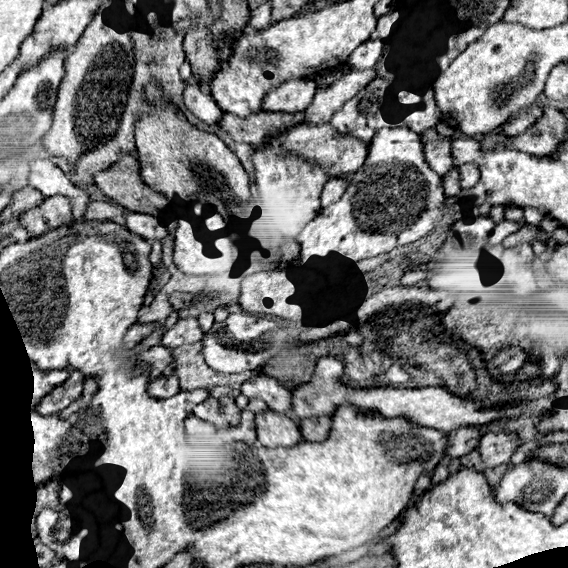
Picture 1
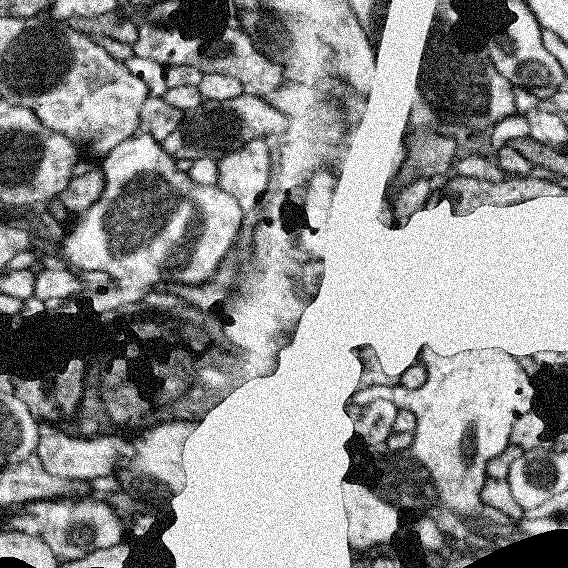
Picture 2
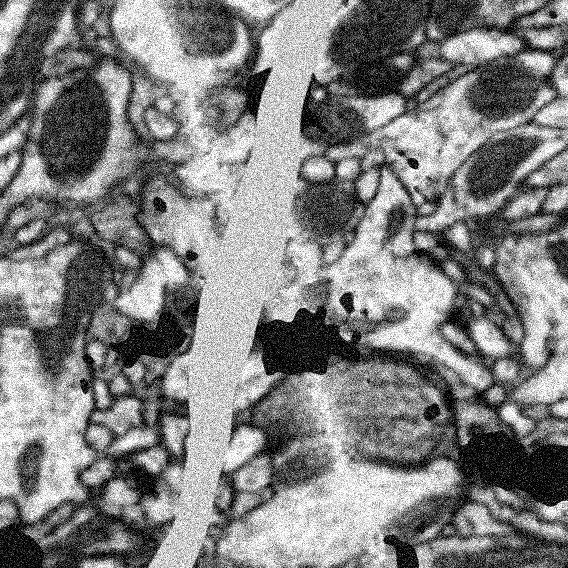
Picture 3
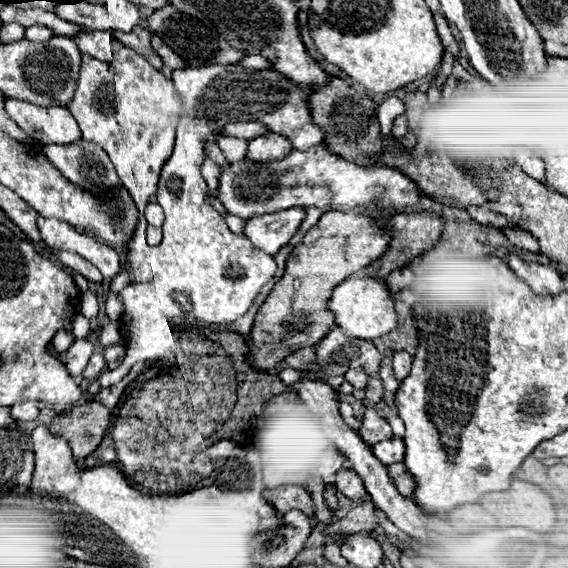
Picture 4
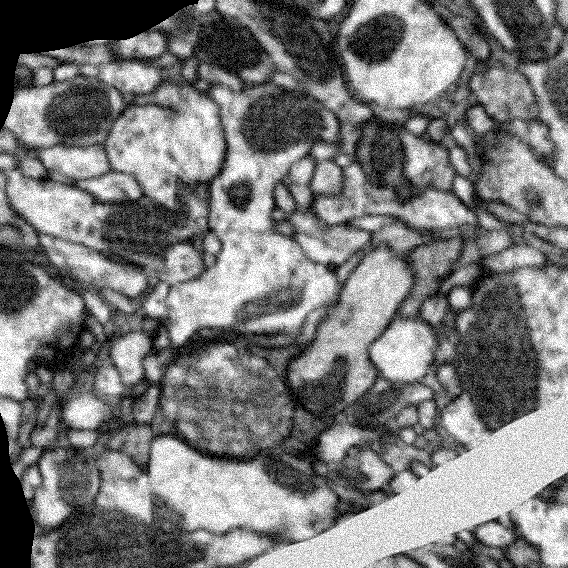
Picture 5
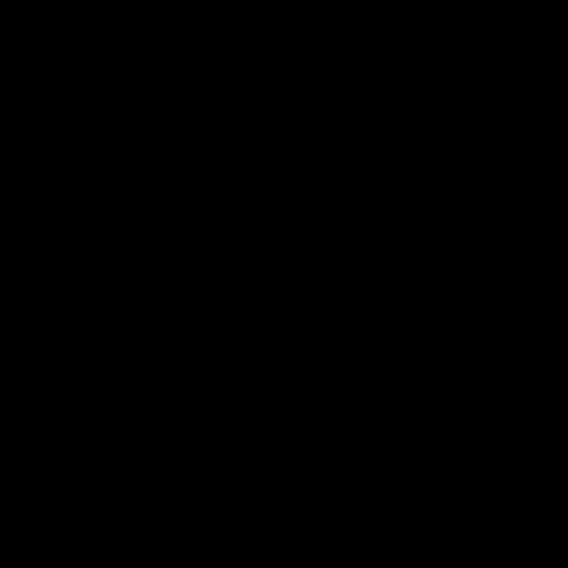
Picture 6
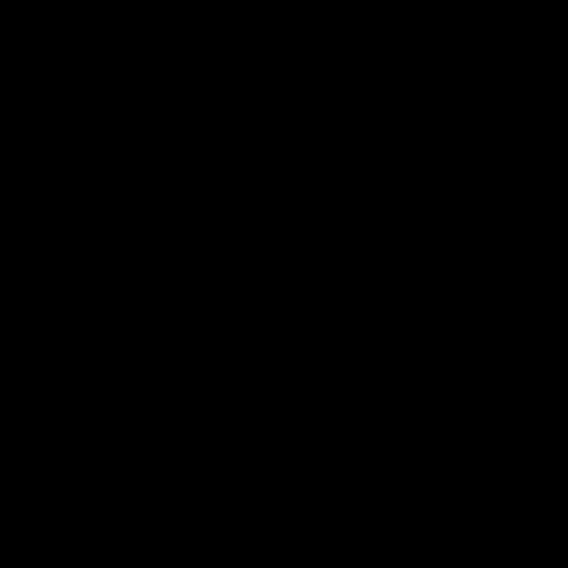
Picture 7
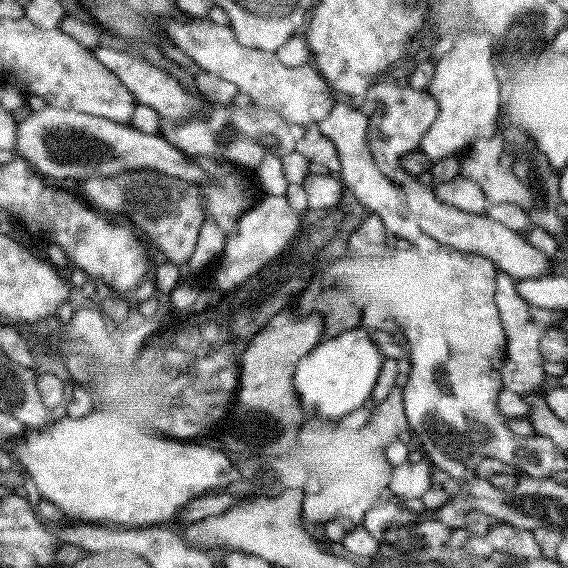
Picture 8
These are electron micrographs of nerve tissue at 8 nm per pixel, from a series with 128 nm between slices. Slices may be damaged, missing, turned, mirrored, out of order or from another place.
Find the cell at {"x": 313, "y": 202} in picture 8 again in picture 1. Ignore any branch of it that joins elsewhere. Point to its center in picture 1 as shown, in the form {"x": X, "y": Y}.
{"x": 293, "y": 97}

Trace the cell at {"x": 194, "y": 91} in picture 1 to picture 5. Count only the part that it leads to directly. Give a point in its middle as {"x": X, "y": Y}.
{"x": 437, "y": 130}

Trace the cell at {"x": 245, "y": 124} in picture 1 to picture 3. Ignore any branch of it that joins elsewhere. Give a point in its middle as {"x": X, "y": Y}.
{"x": 84, "y": 137}

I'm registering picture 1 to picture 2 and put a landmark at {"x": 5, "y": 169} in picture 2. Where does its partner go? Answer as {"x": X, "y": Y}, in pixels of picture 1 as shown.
{"x": 495, "y": 99}

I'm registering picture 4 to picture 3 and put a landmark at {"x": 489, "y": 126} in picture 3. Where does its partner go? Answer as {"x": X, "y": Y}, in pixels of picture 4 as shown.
{"x": 110, "y": 143}

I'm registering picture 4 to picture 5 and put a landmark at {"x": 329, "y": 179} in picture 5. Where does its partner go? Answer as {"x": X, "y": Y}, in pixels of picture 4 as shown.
{"x": 269, "y": 159}

